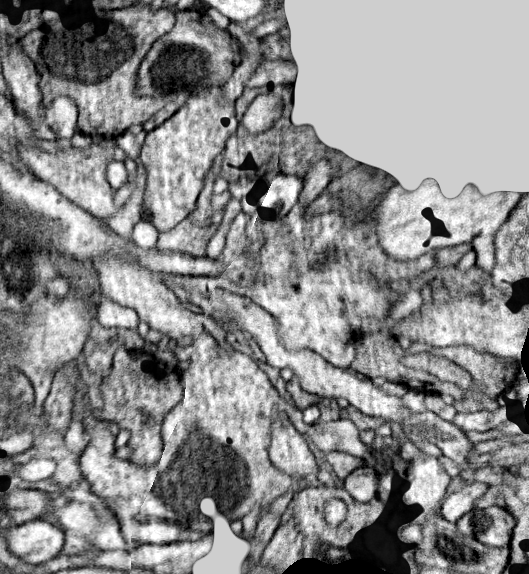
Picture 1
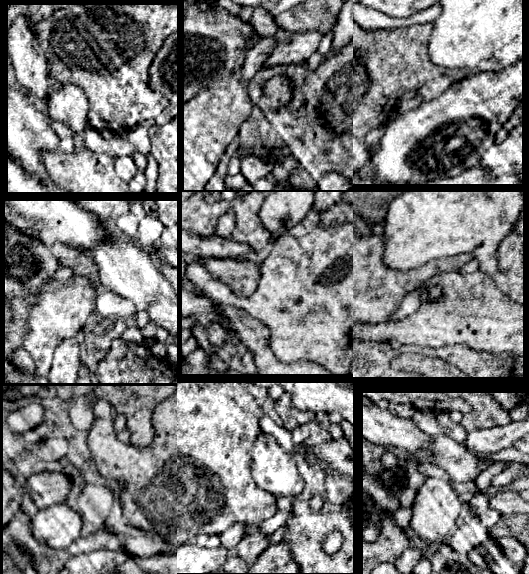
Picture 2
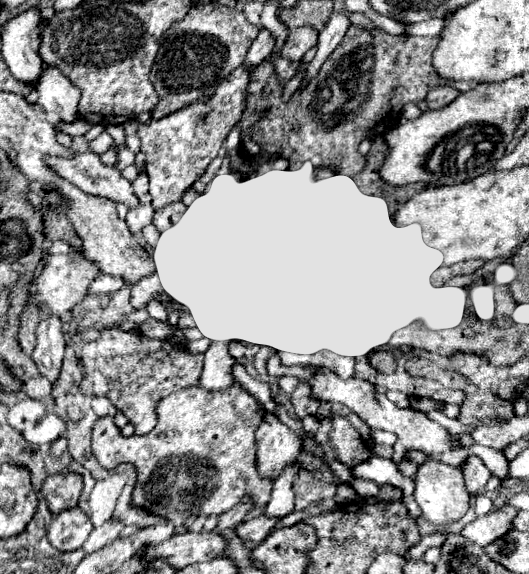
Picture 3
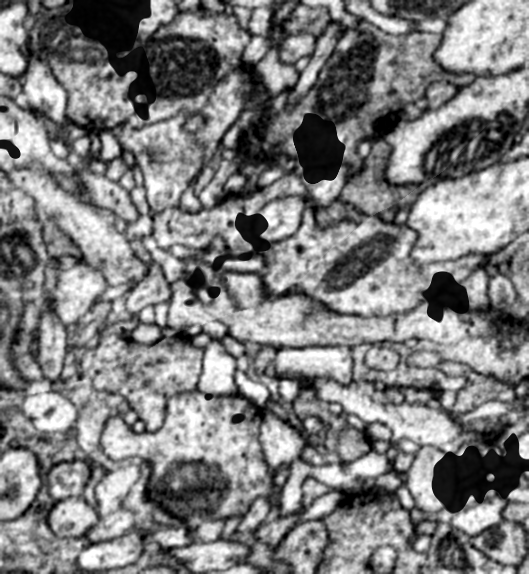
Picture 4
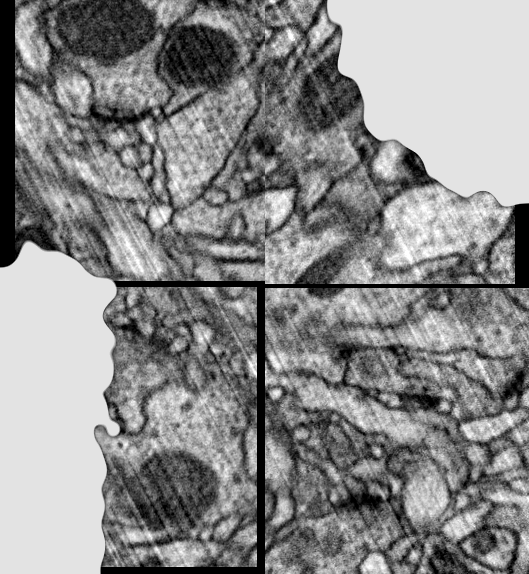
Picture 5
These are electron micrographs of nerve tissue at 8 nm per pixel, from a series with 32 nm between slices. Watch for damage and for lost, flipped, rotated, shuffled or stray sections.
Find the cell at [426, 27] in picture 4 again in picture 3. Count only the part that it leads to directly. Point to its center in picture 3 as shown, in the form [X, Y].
[433, 29]

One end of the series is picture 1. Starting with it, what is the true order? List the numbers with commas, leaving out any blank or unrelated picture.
1, 2, 5, 3, 4

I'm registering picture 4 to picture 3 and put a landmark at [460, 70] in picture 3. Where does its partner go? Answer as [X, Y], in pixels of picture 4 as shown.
[459, 67]

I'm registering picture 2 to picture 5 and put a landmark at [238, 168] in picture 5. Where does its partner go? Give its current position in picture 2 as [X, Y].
[231, 173]

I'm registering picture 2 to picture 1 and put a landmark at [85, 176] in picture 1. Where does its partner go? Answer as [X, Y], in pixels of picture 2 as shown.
[96, 172]

